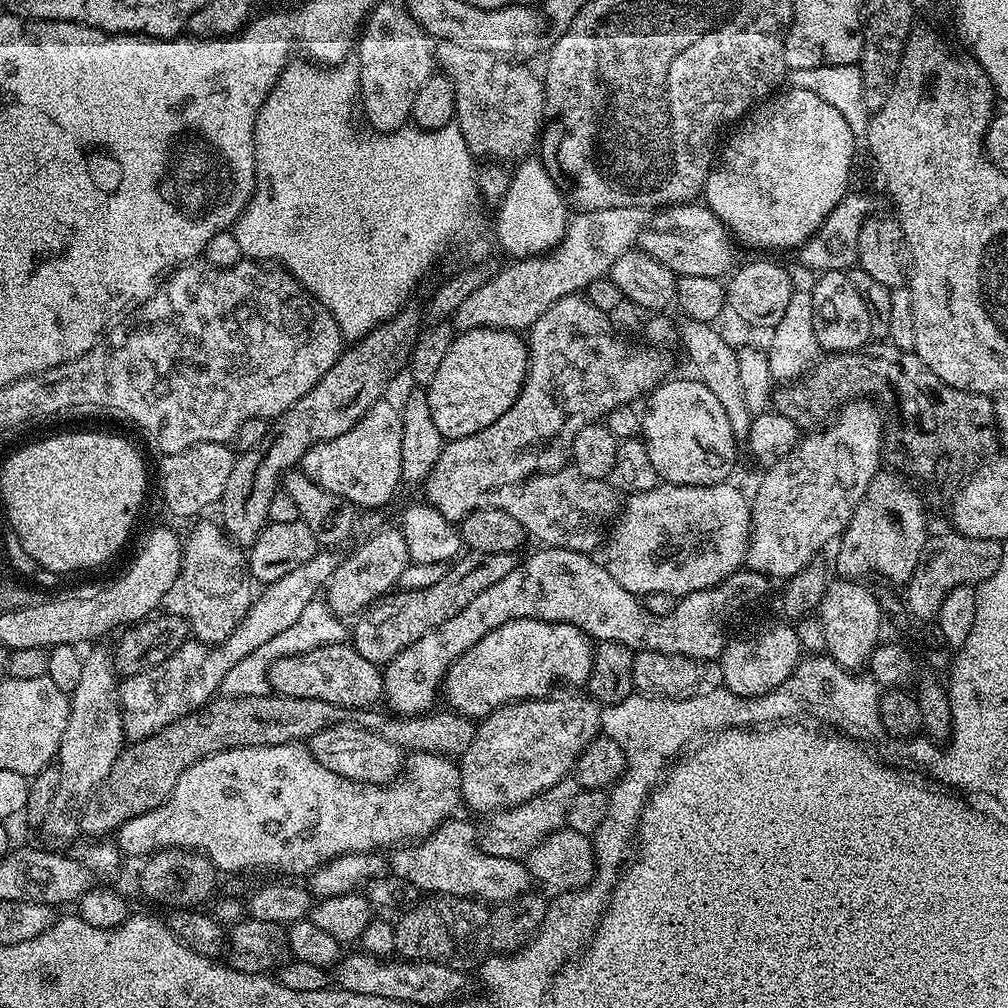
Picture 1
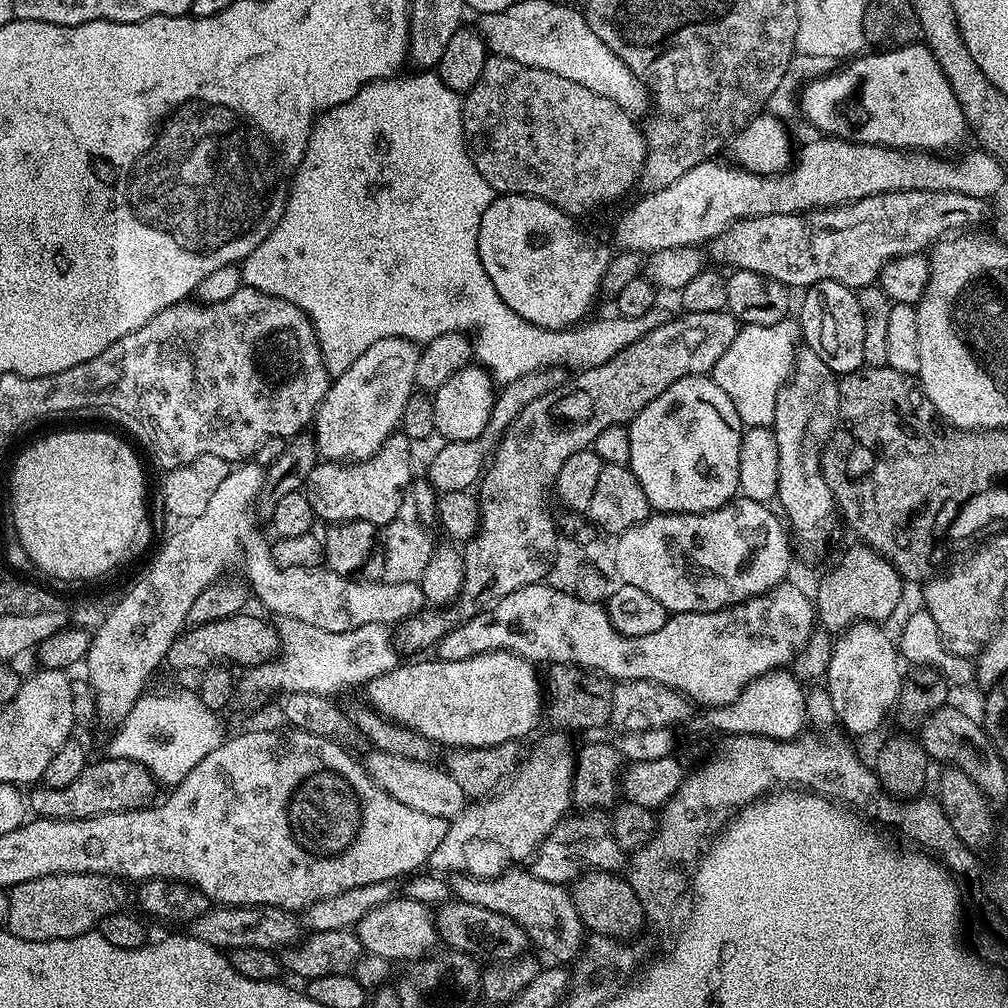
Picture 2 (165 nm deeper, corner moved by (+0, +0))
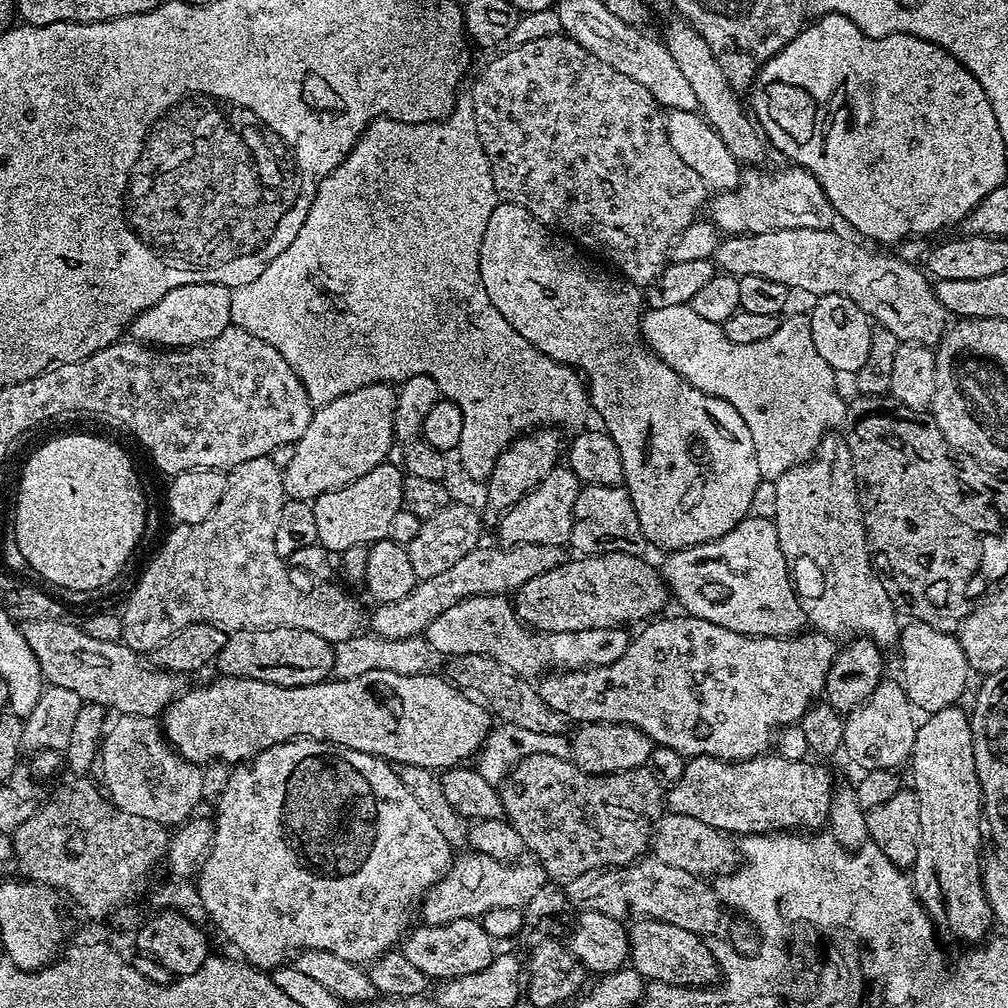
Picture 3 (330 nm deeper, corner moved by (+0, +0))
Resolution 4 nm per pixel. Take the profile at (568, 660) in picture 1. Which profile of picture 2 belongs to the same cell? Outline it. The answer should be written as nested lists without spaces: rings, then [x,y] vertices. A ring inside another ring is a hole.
[[[483,652],[482,654],[478,654],[477,656],[471,656],[470,658],[462,658],[461,660],[441,660],[439,658],[431,658],[432,660],[420,660],[417,664],[404,664],[404,662],[397,663],[396,668],[394,670],[390,670],[386,674],[382,674],[378,678],[374,678],[372,681],[366,685],[366,692],[368,692],[368,697],[366,697],[367,703],[374,709],[378,714],[382,714],[387,720],[392,720],[395,724],[400,724],[404,728],[409,728],[410,730],[414,730],[418,734],[422,734],[427,740],[432,741],[433,744],[437,746],[443,746],[445,744],[445,749],[451,750],[454,748],[485,748],[486,746],[498,746],[502,742],[510,742],[511,740],[520,742],[523,741],[523,736],[528,736],[532,731],[536,728],[536,723],[539,722],[540,716],[542,720],[542,713],[545,711],[546,704],[546,692],[542,687],[542,676],[540,676],[536,671],[538,671],[537,665],[533,663],[531,660],[527,660],[526,658],[522,658],[518,654],[514,654],[513,652]]]

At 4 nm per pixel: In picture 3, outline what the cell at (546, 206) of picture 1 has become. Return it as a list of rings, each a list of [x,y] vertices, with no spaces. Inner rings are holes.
[[[507,202],[497,203],[494,214],[486,222],[486,234],[482,234],[482,250],[480,251],[480,273],[482,274],[482,286],[486,286],[486,294],[490,294],[490,302],[542,354],[554,358],[560,364],[567,364],[569,368],[576,369],[581,374],[586,374],[586,387],[588,389],[588,398],[590,401],[591,411],[600,415],[599,423],[603,431],[614,438],[614,446],[618,446],[618,454],[622,454],[622,470],[624,471],[623,487],[627,488],[630,498],[634,502],[634,510],[638,510],[638,522],[642,526],[642,534],[649,545],[663,550],[675,550],[677,548],[689,548],[695,544],[701,544],[707,540],[720,538],[738,522],[742,522],[745,516],[751,513],[751,503],[754,501],[754,492],[758,488],[762,477],[758,470],[758,458],[754,458],[754,438],[750,438],[750,429],[747,428],[746,422],[742,422],[742,414],[730,406],[722,398],[716,398],[690,386],[679,376],[674,369],[666,366],[663,358],[656,355],[647,344],[642,340],[642,309],[646,304],[646,296],[642,291],[641,285],[631,284],[623,276],[607,267],[599,268],[595,264],[595,259],[589,258],[573,241],[565,238],[563,235],[554,234],[553,229],[547,228],[534,214],[530,214],[522,206],[509,204]]]

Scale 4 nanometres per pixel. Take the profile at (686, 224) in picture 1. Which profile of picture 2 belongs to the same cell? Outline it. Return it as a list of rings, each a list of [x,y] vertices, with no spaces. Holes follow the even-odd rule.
[[[883,192],[849,204],[837,204],[835,208],[818,208],[805,213],[766,214],[736,220],[726,230],[722,230],[722,234],[707,241],[706,256],[711,263],[713,260],[716,264],[725,264],[728,270],[741,268],[754,270],[754,274],[766,274],[766,278],[774,278],[792,290],[807,290],[812,285],[827,280],[859,290],[867,284],[876,284],[880,278],[880,271],[899,256],[923,253],[937,242],[953,234],[963,233],[960,232],[963,228],[978,223],[984,216],[984,204],[985,201],[979,196],[957,192]]]

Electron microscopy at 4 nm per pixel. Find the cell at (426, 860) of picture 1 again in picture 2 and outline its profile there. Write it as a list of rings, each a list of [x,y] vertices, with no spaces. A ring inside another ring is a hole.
[[[509,870],[500,876],[493,876],[491,880],[456,874],[451,877],[450,883],[455,899],[506,914],[506,918],[514,918],[514,922],[528,932],[529,941],[535,947],[537,944],[546,955],[553,956],[556,959],[553,961],[575,961],[586,947],[584,923],[574,906],[571,891],[563,884],[542,882],[542,878],[530,870]]]

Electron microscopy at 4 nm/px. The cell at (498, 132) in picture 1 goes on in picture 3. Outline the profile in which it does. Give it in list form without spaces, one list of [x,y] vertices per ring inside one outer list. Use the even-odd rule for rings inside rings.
[[[563,34],[555,35],[536,36],[533,40],[524,40],[521,44],[514,45],[513,48],[505,47],[503,49],[505,52],[501,56],[494,57],[481,70],[476,85],[471,85],[474,122],[478,122],[478,134],[482,138],[482,146],[486,150],[492,167],[497,197],[509,204],[522,206],[530,214],[534,214],[534,218],[538,218],[538,222],[563,234],[567,239],[579,245],[581,249],[587,250],[589,253],[597,252],[597,254],[592,253],[597,257],[605,256],[609,260],[607,263],[631,284],[647,286],[664,269],[664,265],[669,263],[670,242],[674,242],[677,234],[686,230],[686,226],[690,226],[692,221],[697,219],[699,212],[696,211],[700,207],[700,211],[705,207],[705,182],[702,178],[698,178],[698,174],[694,174],[694,170],[690,170],[690,166],[686,166],[686,162],[682,162],[682,158],[678,158],[674,146],[670,146],[670,138],[664,129],[665,113],[657,104],[650,90],[639,82],[634,82],[634,78],[626,78],[626,74],[618,74],[618,70],[614,70],[614,66],[606,66],[606,62],[598,62],[598,58],[594,58],[594,54],[582,50],[582,46],[578,46],[578,42],[574,42],[570,37]]]

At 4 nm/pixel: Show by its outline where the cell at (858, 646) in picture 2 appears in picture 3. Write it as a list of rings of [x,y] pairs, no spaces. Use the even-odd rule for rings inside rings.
[[[881,679],[880,683],[864,697],[864,701],[844,720],[843,754],[849,756],[860,770],[873,768],[899,769],[900,763],[912,754],[918,720],[912,717],[914,707],[907,694],[894,679]]]

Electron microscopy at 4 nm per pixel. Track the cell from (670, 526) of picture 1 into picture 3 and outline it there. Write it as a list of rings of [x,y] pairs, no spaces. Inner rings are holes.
[[[745,516],[734,530],[720,538],[707,540],[689,548],[669,551],[662,565],[662,575],[669,593],[681,604],[683,611],[706,622],[714,622],[726,630],[747,636],[791,636],[805,627],[806,621],[800,600],[792,589],[792,576],[778,542],[775,523],[766,517]]]

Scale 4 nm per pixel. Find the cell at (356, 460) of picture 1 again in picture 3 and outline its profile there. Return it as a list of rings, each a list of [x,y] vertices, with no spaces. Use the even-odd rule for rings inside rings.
[[[391,462],[380,463],[369,473],[340,489],[331,489],[328,493],[311,501],[314,510],[314,523],[318,529],[316,543],[321,544],[330,554],[341,554],[352,546],[363,544],[371,546],[377,540],[389,535],[396,515],[401,515],[404,507],[402,486],[405,473]]]

